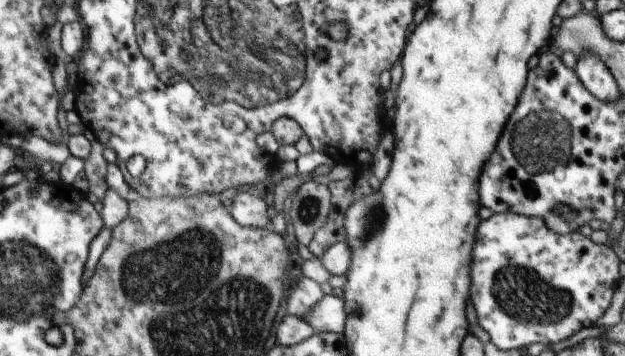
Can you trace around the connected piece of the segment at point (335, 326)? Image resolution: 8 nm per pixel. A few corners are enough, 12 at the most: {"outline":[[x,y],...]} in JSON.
{"outline":[[325,297],[304,319],[316,332],[343,334],[342,298]]}

